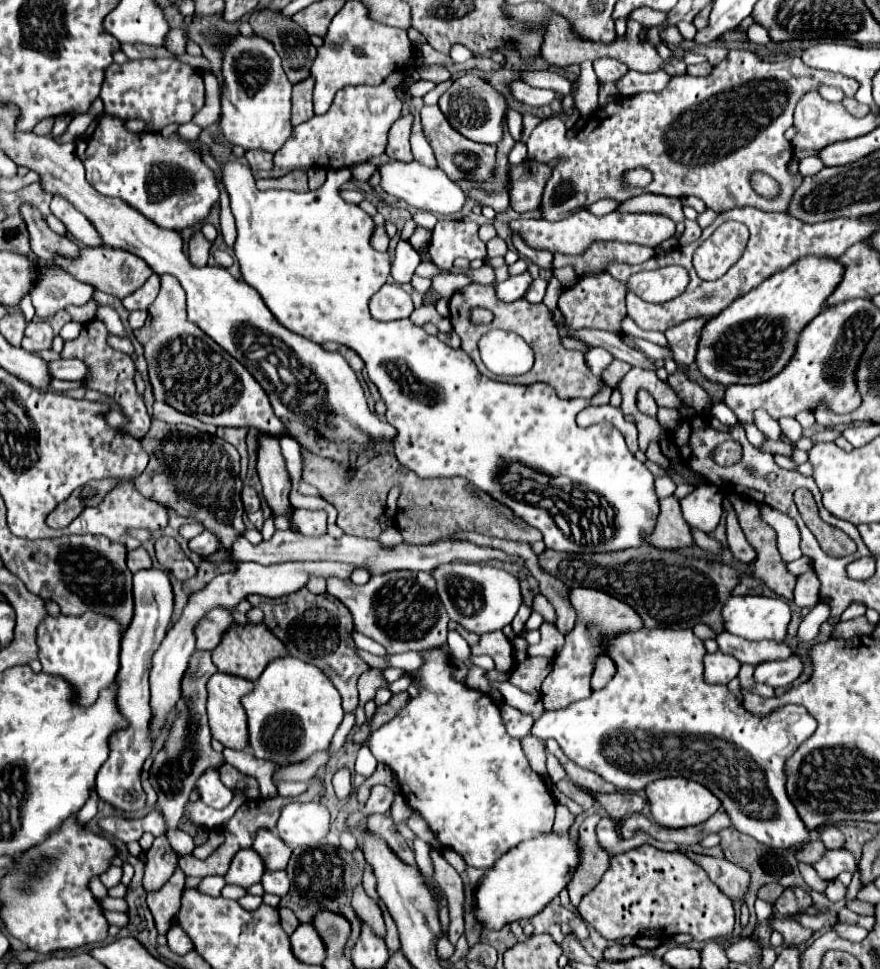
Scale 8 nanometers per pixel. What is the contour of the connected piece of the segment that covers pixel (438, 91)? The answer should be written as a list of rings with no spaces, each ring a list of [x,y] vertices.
[[[449,79],[445,82],[442,82],[438,85],[436,85],[436,87],[431,90],[430,92],[428,92],[424,97],[423,97],[423,101],[425,105],[433,105],[433,104],[437,104],[438,103],[438,99],[440,98],[440,96],[446,91],[448,90],[448,88],[450,88],[450,86],[453,84],[453,80]]]

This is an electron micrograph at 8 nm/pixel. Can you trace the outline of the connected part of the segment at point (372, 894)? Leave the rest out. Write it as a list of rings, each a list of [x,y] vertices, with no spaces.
[[[365,866],[365,876],[363,876],[363,888],[365,888],[365,892],[367,892],[367,896],[369,898],[373,898],[377,904],[379,904],[379,896],[377,896],[377,892],[375,892],[375,878],[373,878],[373,874],[371,874],[371,868],[369,866]]]

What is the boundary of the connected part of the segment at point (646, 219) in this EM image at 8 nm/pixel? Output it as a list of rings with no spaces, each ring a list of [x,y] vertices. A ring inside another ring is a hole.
[[[585,208],[567,216],[565,220],[559,222],[549,222],[549,220],[513,220],[509,224],[515,234],[523,238],[523,242],[535,250],[547,250],[551,254],[567,254],[567,256],[579,256],[583,254],[593,242],[597,240],[619,240],[619,242],[631,242],[631,244],[641,244],[649,248],[661,246],[665,240],[675,236],[675,222],[669,220],[667,216],[659,214],[621,214],[621,212],[611,212],[605,216],[593,216]]]

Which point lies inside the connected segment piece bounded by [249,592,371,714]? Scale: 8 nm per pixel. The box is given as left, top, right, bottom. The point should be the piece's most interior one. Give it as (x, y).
(317, 629)

